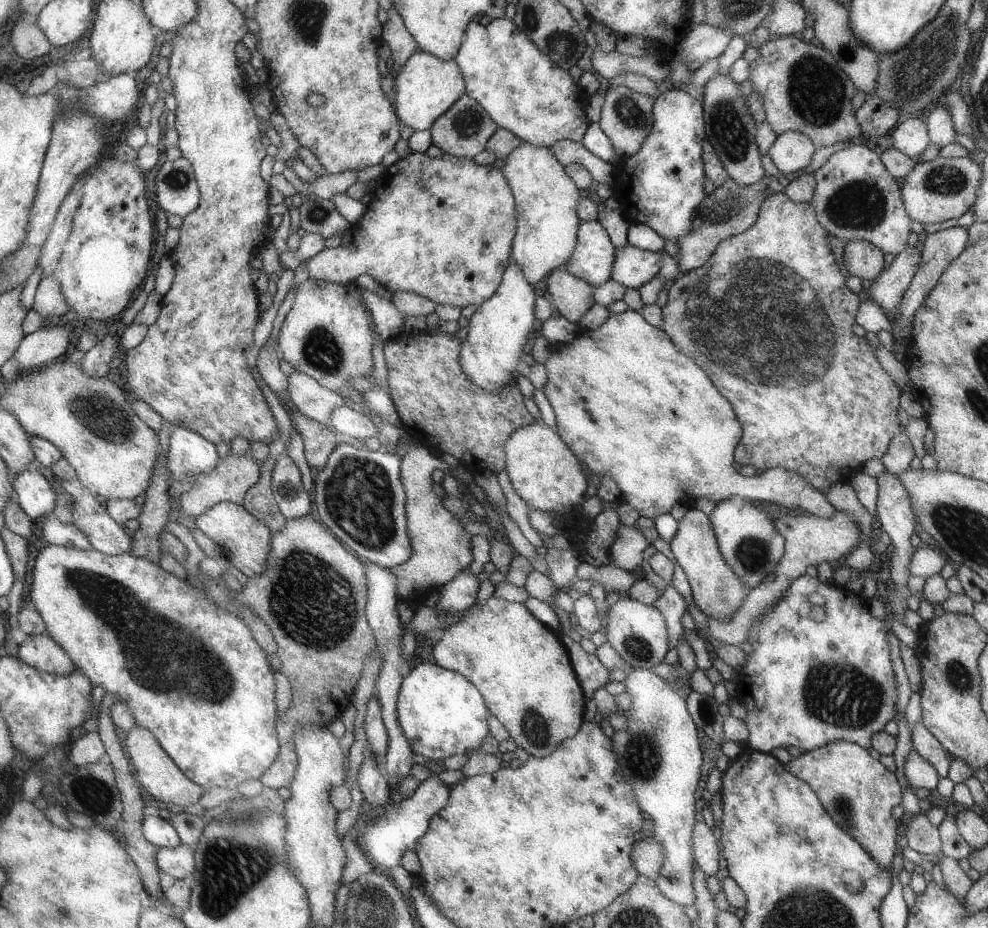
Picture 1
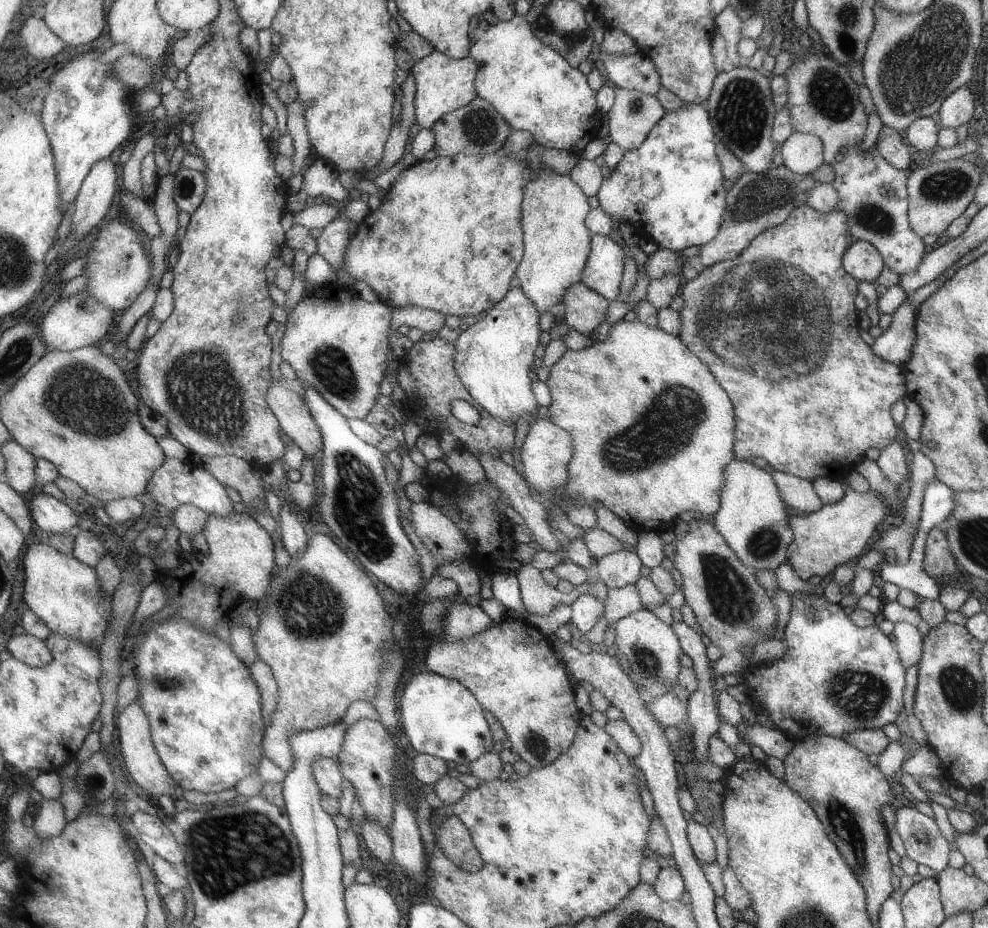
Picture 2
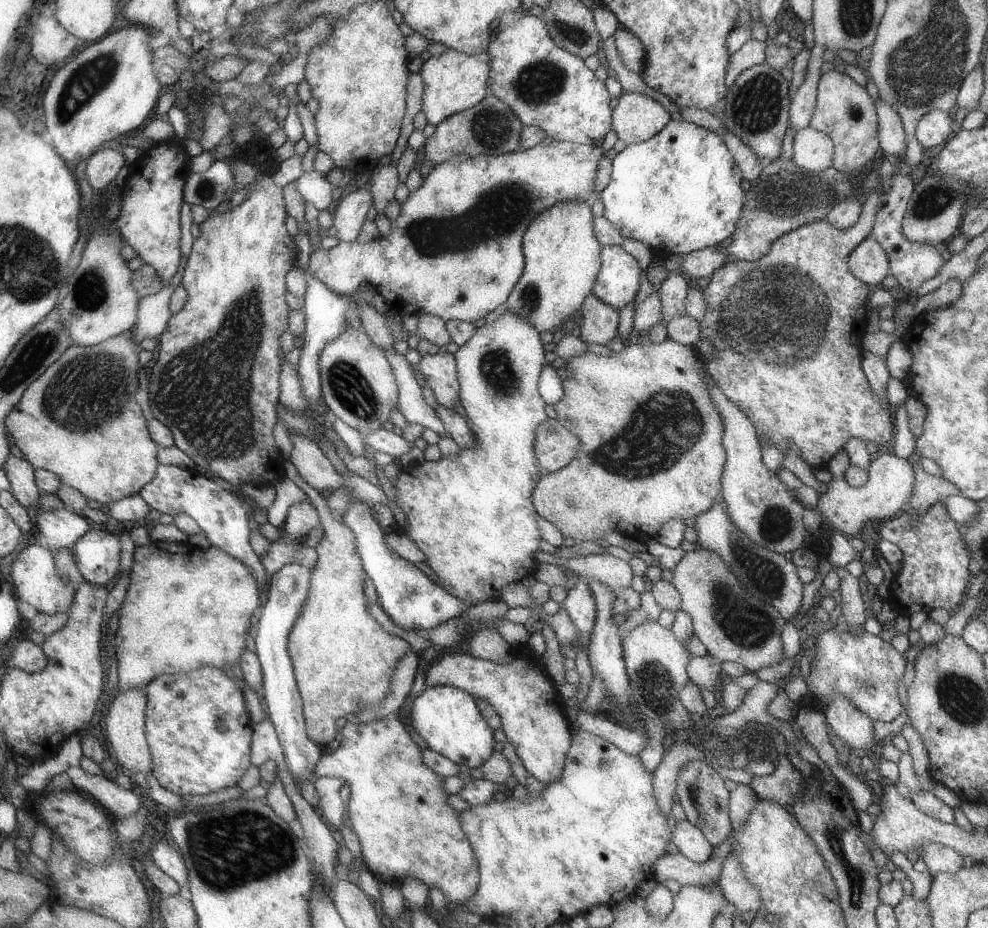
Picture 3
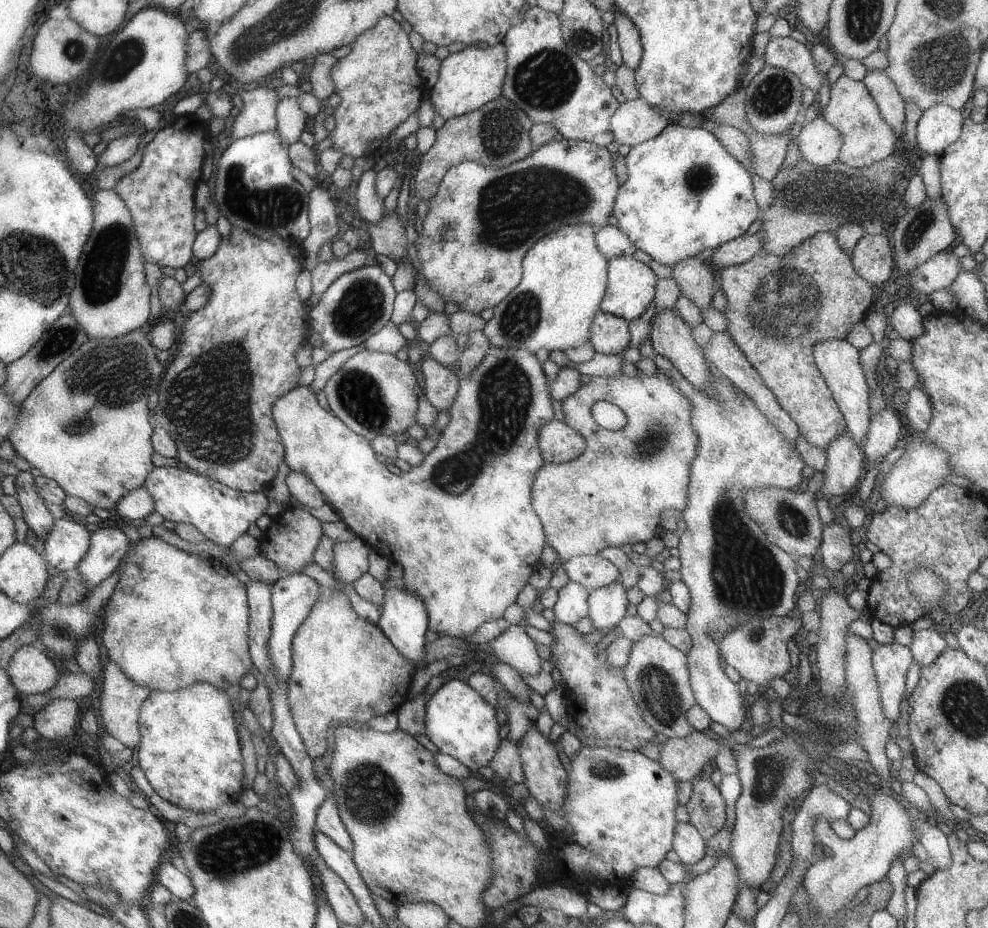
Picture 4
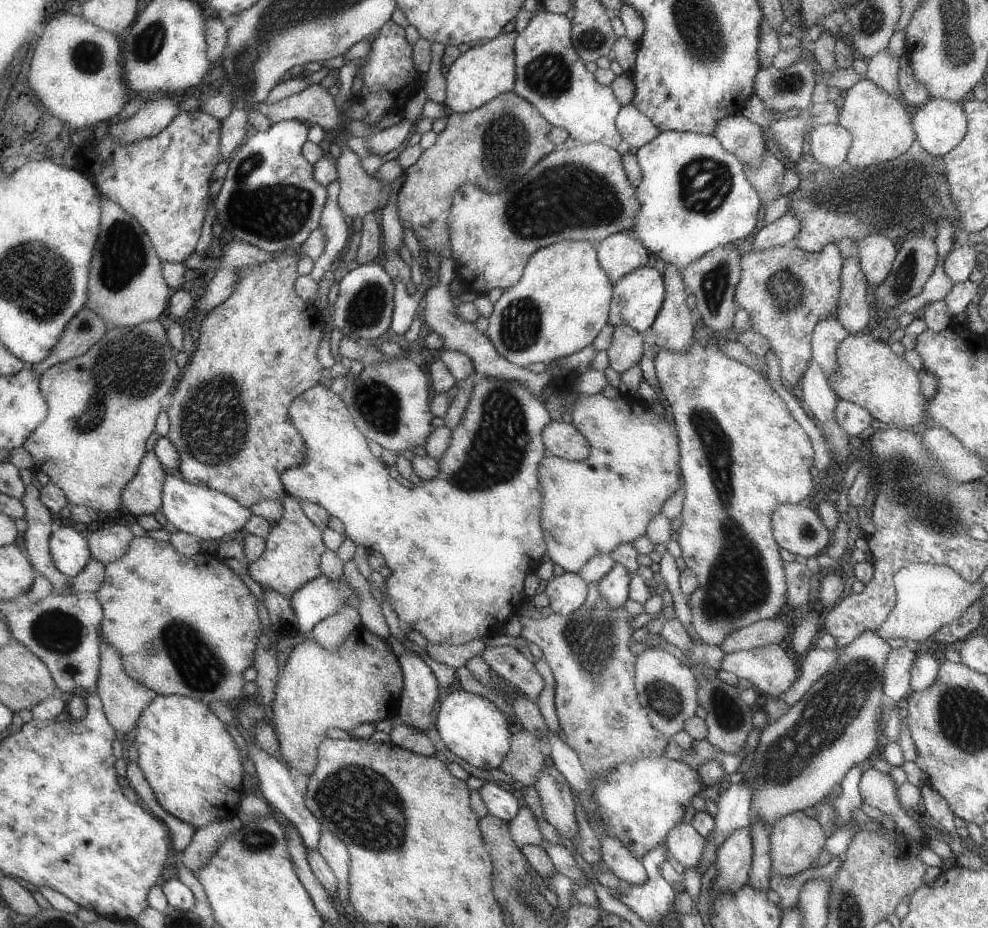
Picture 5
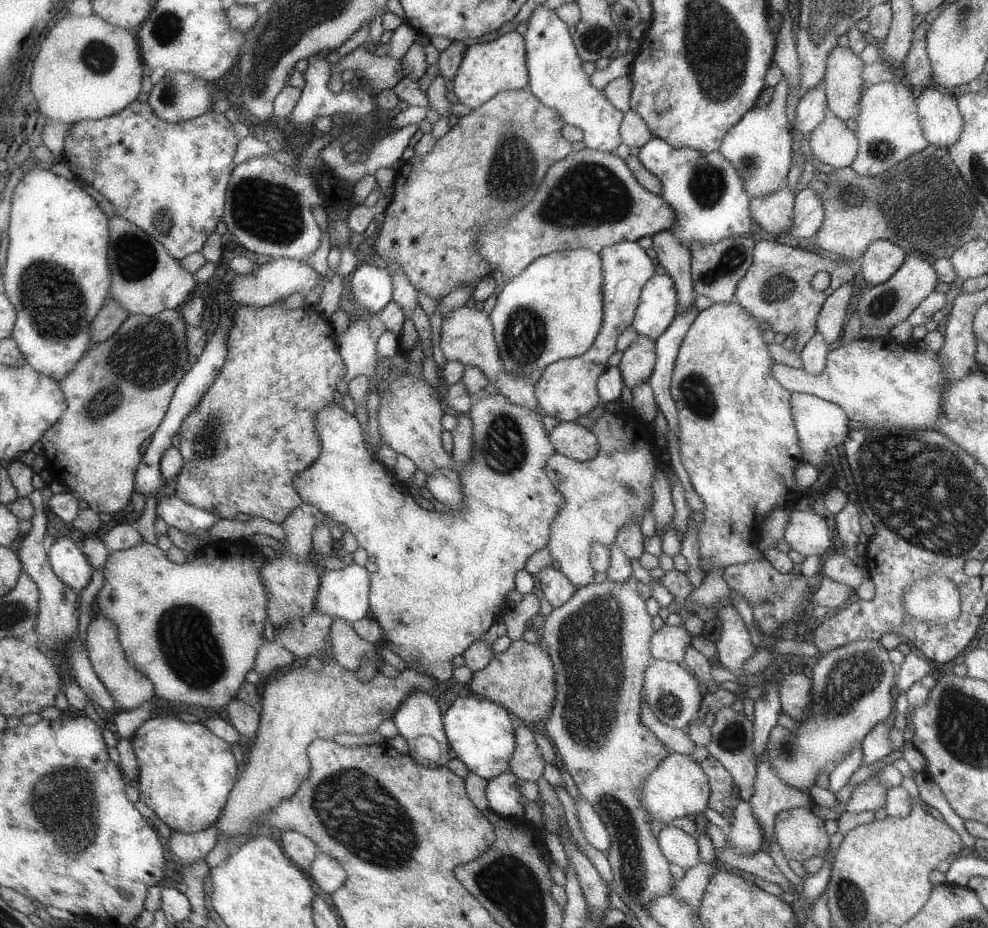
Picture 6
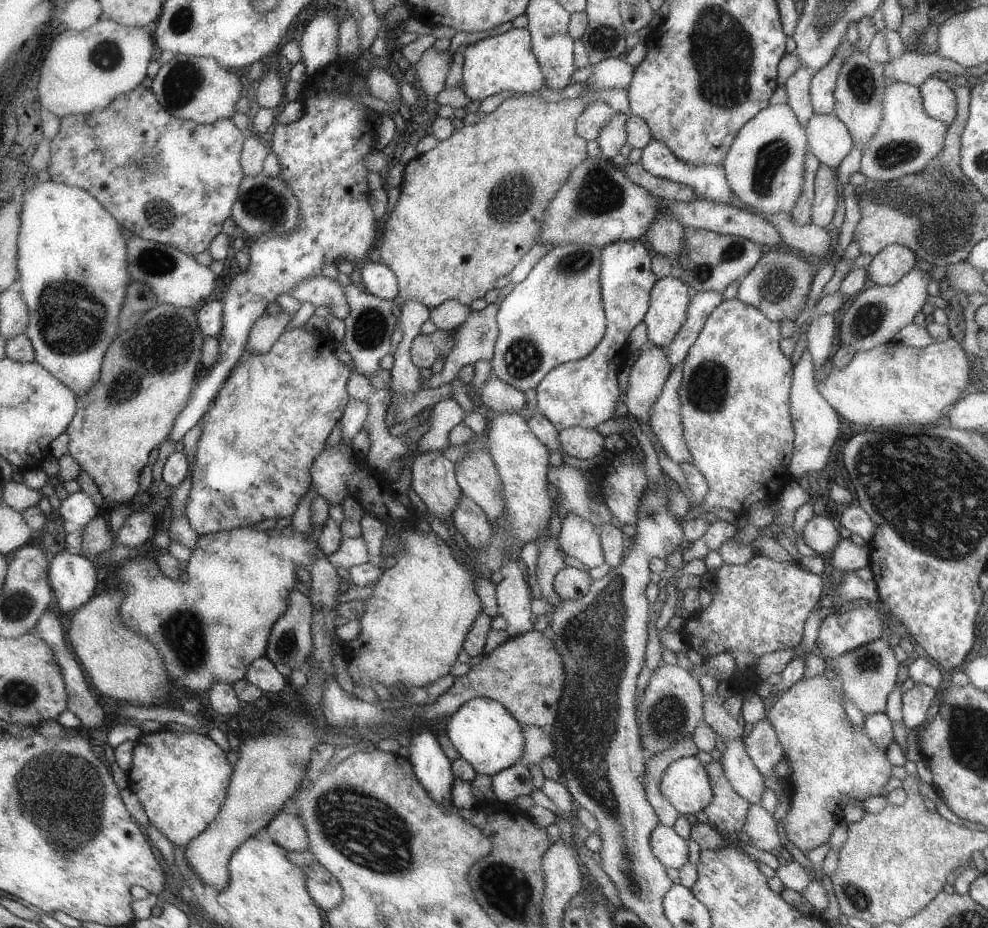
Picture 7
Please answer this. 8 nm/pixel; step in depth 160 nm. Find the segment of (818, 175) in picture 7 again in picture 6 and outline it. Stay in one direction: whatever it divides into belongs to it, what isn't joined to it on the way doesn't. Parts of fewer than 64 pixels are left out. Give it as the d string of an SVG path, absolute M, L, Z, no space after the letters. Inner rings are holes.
M807 185L794 196L791 230L788 234L791 234L793 238L814 236L822 225L823 219L822 199Z

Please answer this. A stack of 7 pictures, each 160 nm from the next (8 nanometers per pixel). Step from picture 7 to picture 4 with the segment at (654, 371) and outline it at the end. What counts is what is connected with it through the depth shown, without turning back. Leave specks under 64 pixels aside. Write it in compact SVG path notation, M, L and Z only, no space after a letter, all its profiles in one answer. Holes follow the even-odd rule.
M595 310L594 318L591 318L587 342L593 346L595 353L623 354L630 343L629 331L625 319Z

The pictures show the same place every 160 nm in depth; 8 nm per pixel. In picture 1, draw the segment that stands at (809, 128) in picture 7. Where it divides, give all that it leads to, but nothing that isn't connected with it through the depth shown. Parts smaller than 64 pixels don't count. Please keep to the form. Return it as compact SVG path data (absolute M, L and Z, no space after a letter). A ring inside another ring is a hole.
M785 131L778 134L767 153L779 172L787 174L800 172L806 167L813 152L815 147L808 136L797 131Z

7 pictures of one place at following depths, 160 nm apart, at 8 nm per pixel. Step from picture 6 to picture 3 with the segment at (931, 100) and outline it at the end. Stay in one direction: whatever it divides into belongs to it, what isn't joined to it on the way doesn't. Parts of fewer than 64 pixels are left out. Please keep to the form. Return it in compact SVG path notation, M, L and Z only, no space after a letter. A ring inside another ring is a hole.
M931 110L918 123L914 130L917 142L923 148L935 148L941 146L947 140L947 134L951 132L951 118L947 122L947 112Z

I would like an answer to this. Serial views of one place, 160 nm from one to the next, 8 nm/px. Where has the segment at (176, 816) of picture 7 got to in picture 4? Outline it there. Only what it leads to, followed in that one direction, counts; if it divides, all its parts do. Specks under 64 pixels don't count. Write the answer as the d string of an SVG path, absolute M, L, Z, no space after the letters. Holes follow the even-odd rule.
M195 682L181 690L158 690L153 689L151 697L143 704L140 716L140 728L142 731L142 742L139 744L139 767L145 772L146 778L153 786L153 789L164 800L184 809L195 809L195 811L211 812L217 810L221 804L239 800L239 796L246 789L244 787L243 776L245 776L245 764L243 764L243 752L241 752L241 740L237 734L237 720L231 708L231 700L227 696L226 690L221 690L209 682Z

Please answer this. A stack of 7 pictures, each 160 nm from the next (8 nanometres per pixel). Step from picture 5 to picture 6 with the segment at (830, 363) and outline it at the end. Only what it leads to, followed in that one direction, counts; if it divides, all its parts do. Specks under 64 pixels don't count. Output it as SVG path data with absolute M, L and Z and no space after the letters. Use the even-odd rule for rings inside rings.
M853 281L845 282L826 298L822 309L818 312L816 330L821 333L828 348L833 346L835 338L841 337L844 328L843 318L851 296L853 296Z

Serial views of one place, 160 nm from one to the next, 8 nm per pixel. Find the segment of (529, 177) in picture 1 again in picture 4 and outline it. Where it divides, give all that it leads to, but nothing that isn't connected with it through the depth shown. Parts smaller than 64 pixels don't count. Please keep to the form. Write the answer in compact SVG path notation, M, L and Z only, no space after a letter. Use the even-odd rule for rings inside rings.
M563 224L555 232L543 236L524 259L524 278L521 284L494 308L494 316L484 327L490 346L499 348L523 348L537 354L541 348L548 352L575 348L587 341L591 318L600 310L603 294L607 289L607 260L599 252L594 240L595 228L589 224Z

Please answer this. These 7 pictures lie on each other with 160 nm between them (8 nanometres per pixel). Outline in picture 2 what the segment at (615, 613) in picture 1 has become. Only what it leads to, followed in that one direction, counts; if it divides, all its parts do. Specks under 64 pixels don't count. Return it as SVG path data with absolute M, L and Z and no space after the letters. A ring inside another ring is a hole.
M645 608L629 613L614 623L615 646L626 658L633 680L646 691L644 693L646 699L653 700L655 697L667 694L669 686L677 682L680 673L681 647L673 629Z

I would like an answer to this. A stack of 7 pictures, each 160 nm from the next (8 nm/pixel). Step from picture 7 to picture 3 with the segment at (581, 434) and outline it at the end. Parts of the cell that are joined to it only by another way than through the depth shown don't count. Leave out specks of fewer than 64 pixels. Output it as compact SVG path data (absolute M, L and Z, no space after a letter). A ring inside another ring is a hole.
M556 420L541 422L535 434L534 445L541 475L553 473L574 461L580 445L579 438Z

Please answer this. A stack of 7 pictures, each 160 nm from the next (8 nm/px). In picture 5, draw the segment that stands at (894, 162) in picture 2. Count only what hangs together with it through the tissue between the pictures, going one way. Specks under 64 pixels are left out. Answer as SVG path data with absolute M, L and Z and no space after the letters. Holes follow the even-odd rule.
M885 49L880 50L873 57L866 60L866 70L864 78L875 82L892 97L899 97L900 90L898 87L898 57L887 53Z

